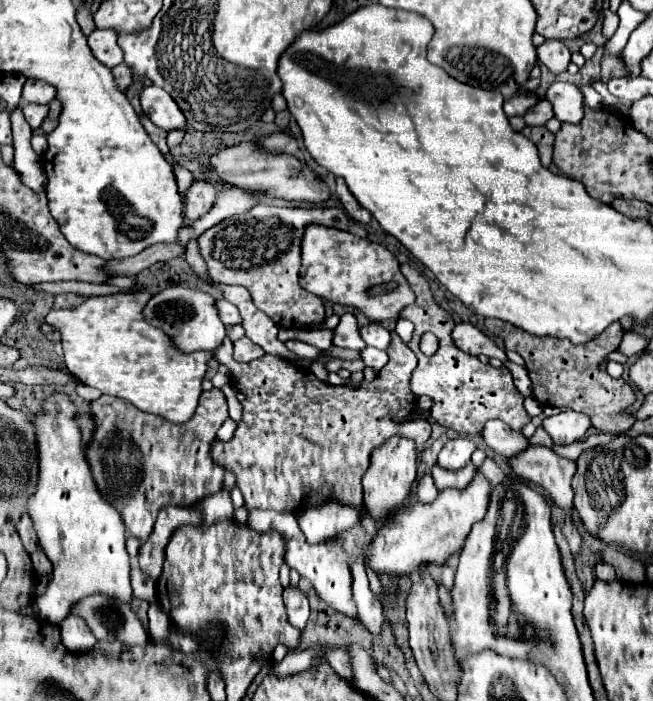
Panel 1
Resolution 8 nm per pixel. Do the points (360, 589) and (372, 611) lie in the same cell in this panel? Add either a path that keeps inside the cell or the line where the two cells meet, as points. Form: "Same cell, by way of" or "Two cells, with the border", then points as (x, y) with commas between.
Same cell, by way of (365, 602)

